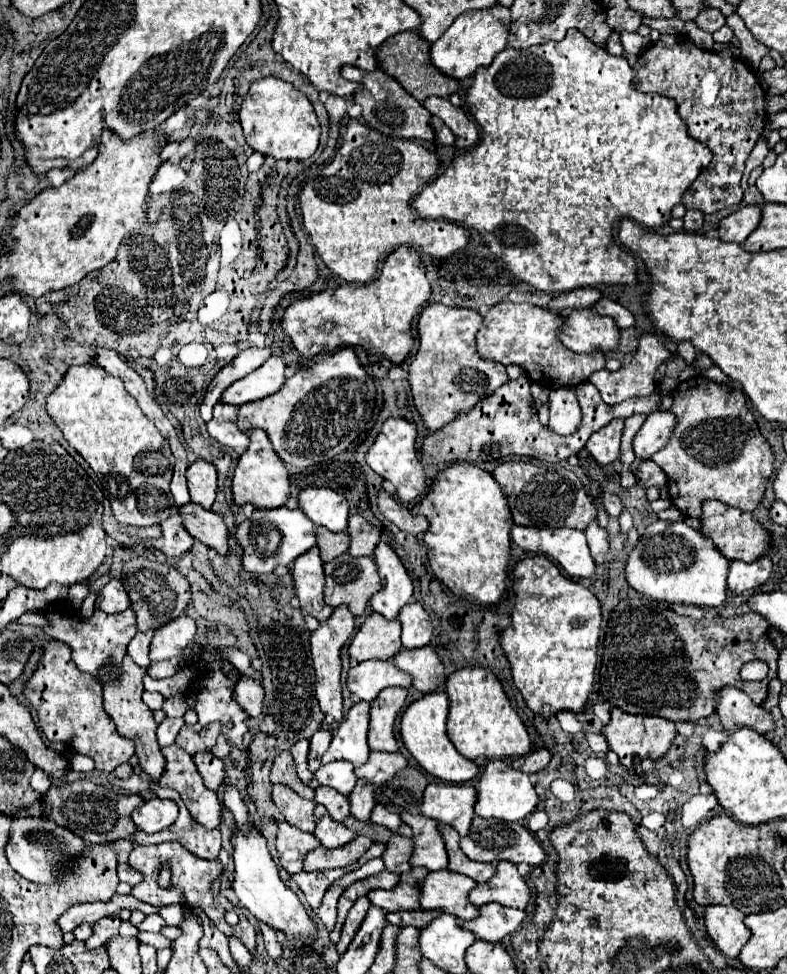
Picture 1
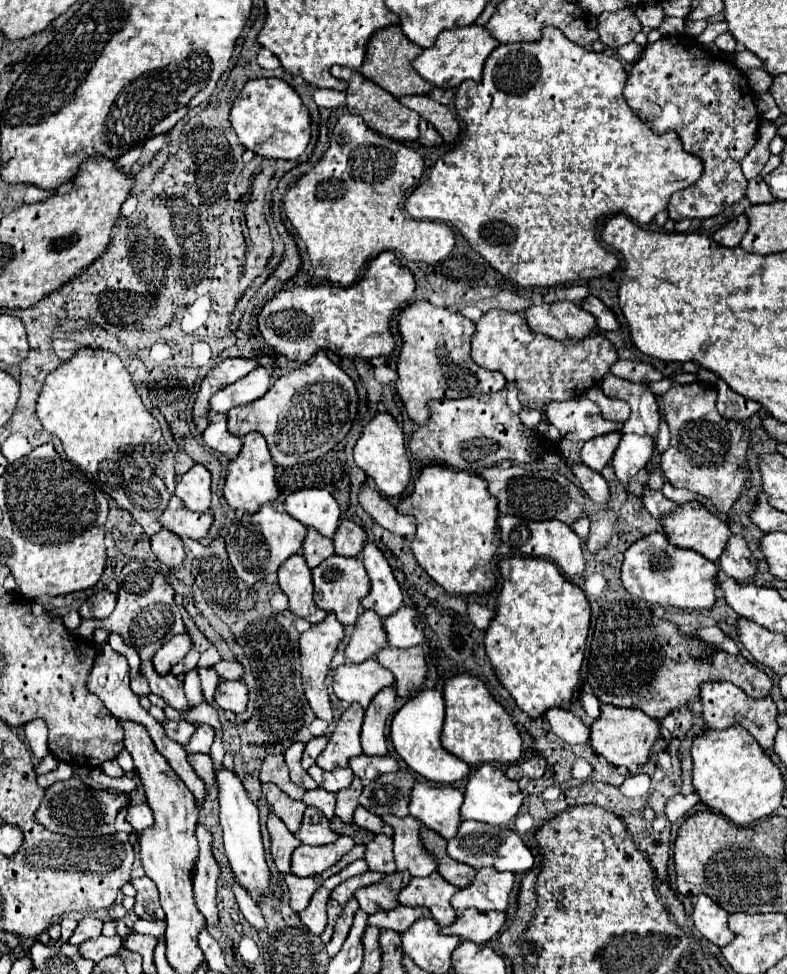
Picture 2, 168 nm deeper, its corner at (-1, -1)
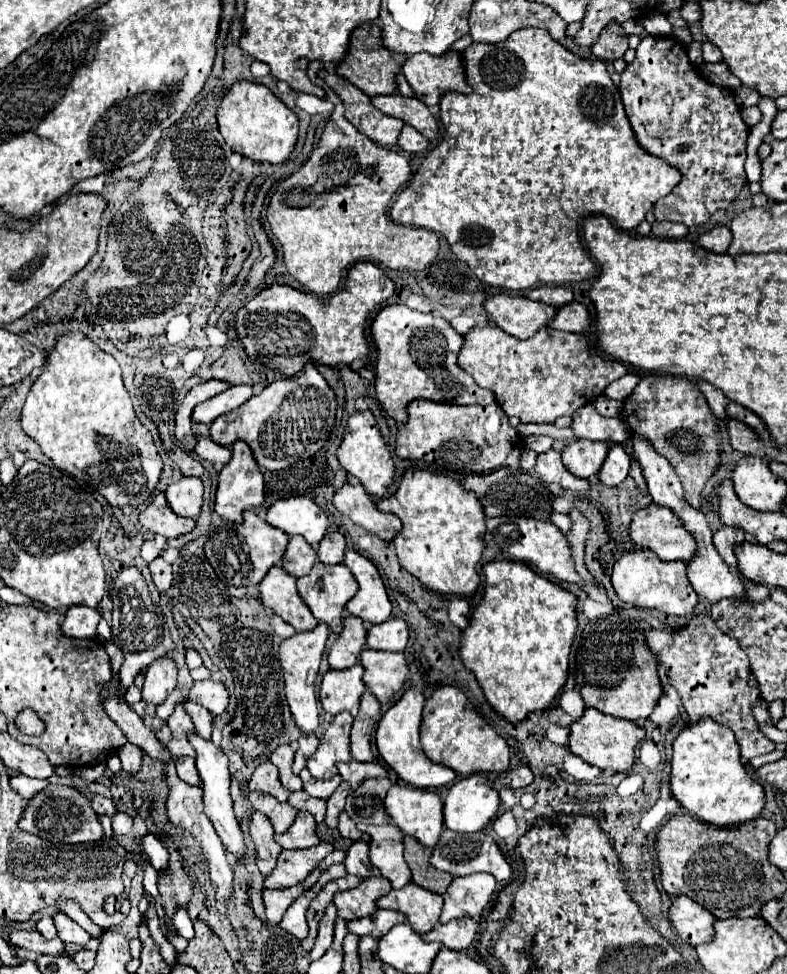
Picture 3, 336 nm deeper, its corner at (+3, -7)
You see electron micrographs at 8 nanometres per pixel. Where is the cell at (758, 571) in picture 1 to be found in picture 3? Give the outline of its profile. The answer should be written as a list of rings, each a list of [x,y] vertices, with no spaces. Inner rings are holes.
[[[723,526],[721,530],[717,530],[713,534],[713,544],[715,544],[717,552],[723,556],[723,560],[731,568],[737,566],[737,560],[735,560],[735,554],[733,554],[733,546],[741,544],[743,540],[745,540],[745,532],[739,530],[739,528],[733,528],[733,526]]]

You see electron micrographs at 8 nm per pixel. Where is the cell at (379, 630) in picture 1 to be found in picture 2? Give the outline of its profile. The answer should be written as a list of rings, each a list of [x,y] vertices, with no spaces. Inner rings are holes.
[[[371,610],[361,612],[355,624],[355,632],[345,648],[347,660],[353,664],[361,664],[373,658],[385,646],[387,646],[387,632],[383,628],[383,620]]]

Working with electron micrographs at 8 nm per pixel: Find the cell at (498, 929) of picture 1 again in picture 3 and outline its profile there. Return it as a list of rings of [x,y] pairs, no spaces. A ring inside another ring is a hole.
[[[451,920],[447,924],[437,924],[431,932],[423,934],[425,942],[441,942],[451,950],[467,950],[477,934],[477,922],[473,920]]]

